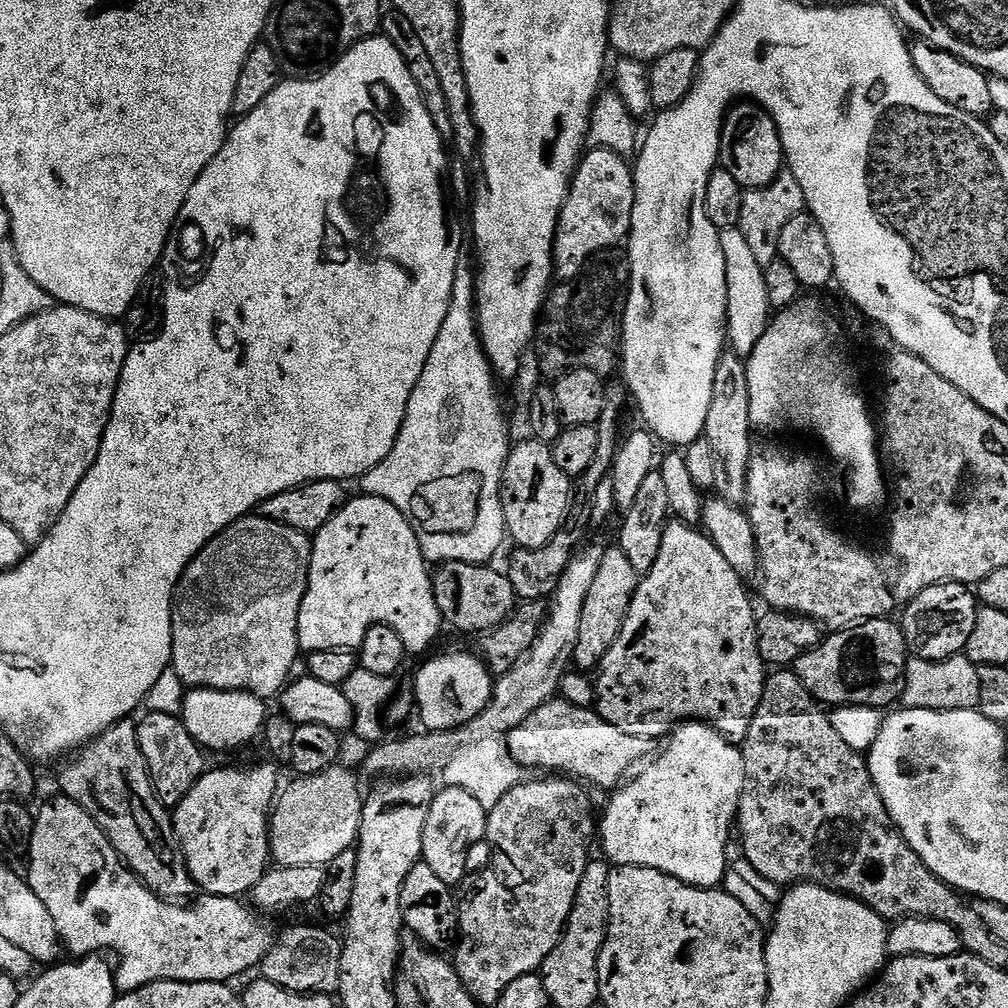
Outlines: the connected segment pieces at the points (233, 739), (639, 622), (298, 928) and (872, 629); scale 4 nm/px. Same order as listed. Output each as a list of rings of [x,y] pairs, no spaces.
[[[193,688],[184,697],[182,719],[201,749],[224,752],[227,748],[240,748],[261,735],[266,719],[264,708],[265,701],[249,692]]]
[[[679,522],[669,523],[662,534],[662,546],[657,561],[654,562],[653,568],[642,576],[640,585],[637,586],[634,598],[630,602],[630,610],[626,614],[622,630],[610,646],[606,658],[602,658],[600,663],[598,669],[600,677],[595,677],[594,680],[594,710],[597,714],[606,722],[610,722],[610,726],[618,726],[622,734],[664,738],[681,722],[703,722],[718,729],[726,739],[743,742],[750,730],[750,722],[758,710],[758,702],[762,698],[766,679],[766,665],[759,654],[758,612],[752,609],[752,600],[744,589],[744,583],[742,577],[734,570],[734,566],[730,566],[730,562],[722,558],[722,550],[718,550],[718,546],[714,546],[714,542],[699,527]]]
[[[296,924],[279,933],[276,943],[261,962],[258,972],[261,977],[274,986],[282,986],[287,992],[322,992],[332,994],[340,986],[340,963],[342,962],[342,944],[324,928],[315,928],[312,924]]]
[[[888,618],[865,620],[853,624],[851,628],[833,631],[829,635],[832,636],[829,640],[828,637],[821,639],[816,648],[803,653],[794,663],[795,674],[802,682],[802,686],[806,686],[806,690],[811,696],[824,706],[853,704],[881,710],[891,709],[895,705],[892,703],[895,700],[897,703],[904,695],[906,670],[910,659],[908,644],[904,641],[904,629],[899,623],[891,624],[892,622]]]

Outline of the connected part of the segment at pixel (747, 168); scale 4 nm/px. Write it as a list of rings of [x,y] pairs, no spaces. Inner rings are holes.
[[[740,102],[729,109],[720,139],[720,164],[733,175],[745,191],[762,189],[783,171],[786,157],[779,127],[762,108],[751,102]]]

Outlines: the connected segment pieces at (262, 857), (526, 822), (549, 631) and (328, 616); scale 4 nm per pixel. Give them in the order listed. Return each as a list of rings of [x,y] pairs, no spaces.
[[[277,765],[216,768],[204,775],[174,809],[176,836],[197,889],[210,896],[243,897],[270,867],[270,813],[278,796]]]
[[[546,778],[550,780],[532,780],[520,783],[508,794],[503,795],[499,799],[498,804],[493,809],[488,810],[488,834],[486,844],[492,847],[492,865],[485,870],[480,876],[480,885],[476,888],[476,893],[469,898],[465,904],[459,905],[459,935],[458,943],[455,945],[456,956],[454,955],[454,963],[456,972],[462,978],[462,982],[466,986],[466,990],[476,999],[477,1005],[494,1006],[498,1002],[498,998],[502,998],[502,990],[506,990],[506,986],[510,986],[510,982],[516,981],[523,976],[531,976],[539,973],[544,967],[546,958],[550,954],[550,950],[554,950],[554,946],[558,946],[558,942],[562,938],[564,928],[568,925],[570,918],[570,910],[574,906],[574,898],[578,894],[578,882],[582,882],[582,874],[586,870],[592,844],[594,848],[594,837],[598,832],[598,816],[594,811],[592,797],[575,779],[572,778]]]
[[[592,544],[588,549],[572,557],[558,590],[550,598],[546,619],[536,637],[534,646],[518,661],[510,672],[495,681],[492,701],[474,717],[470,723],[445,732],[421,731],[421,736],[408,736],[405,740],[380,742],[364,760],[364,768],[375,778],[399,778],[401,776],[422,776],[440,774],[450,758],[456,757],[466,746],[477,745],[481,741],[499,740],[507,737],[514,726],[520,726],[538,706],[547,704],[560,691],[565,672],[569,671],[578,646],[578,630],[582,630],[582,610],[586,606],[586,594],[594,586],[598,566],[602,566],[604,548]]]
[[[356,494],[314,534],[308,585],[298,610],[301,649],[356,650],[366,638],[366,630],[385,624],[398,630],[398,638],[408,640],[409,657],[423,657],[442,629],[432,577],[402,510],[382,498]]]

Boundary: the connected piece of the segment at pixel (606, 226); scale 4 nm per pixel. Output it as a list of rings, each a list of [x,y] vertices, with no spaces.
[[[596,148],[585,151],[579,168],[572,176],[572,188],[568,191],[566,202],[562,206],[560,221],[556,223],[556,244],[552,248],[554,276],[557,281],[575,280],[585,271],[593,258],[623,245],[632,231],[634,198],[636,197],[636,178],[634,168],[628,164],[621,153],[609,148]]]

